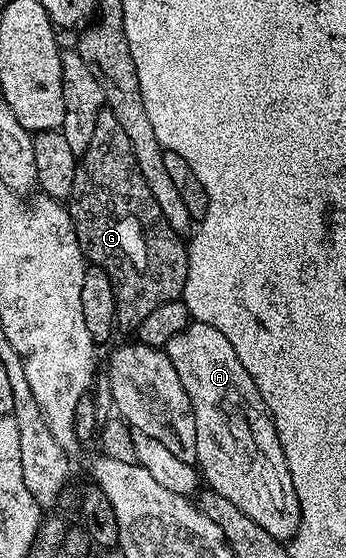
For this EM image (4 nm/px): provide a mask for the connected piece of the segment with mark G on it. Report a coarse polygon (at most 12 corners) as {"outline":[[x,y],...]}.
{"outline":[[98,113],[68,199],[87,263],[133,331],[177,302],[183,235],[116,116]]}

